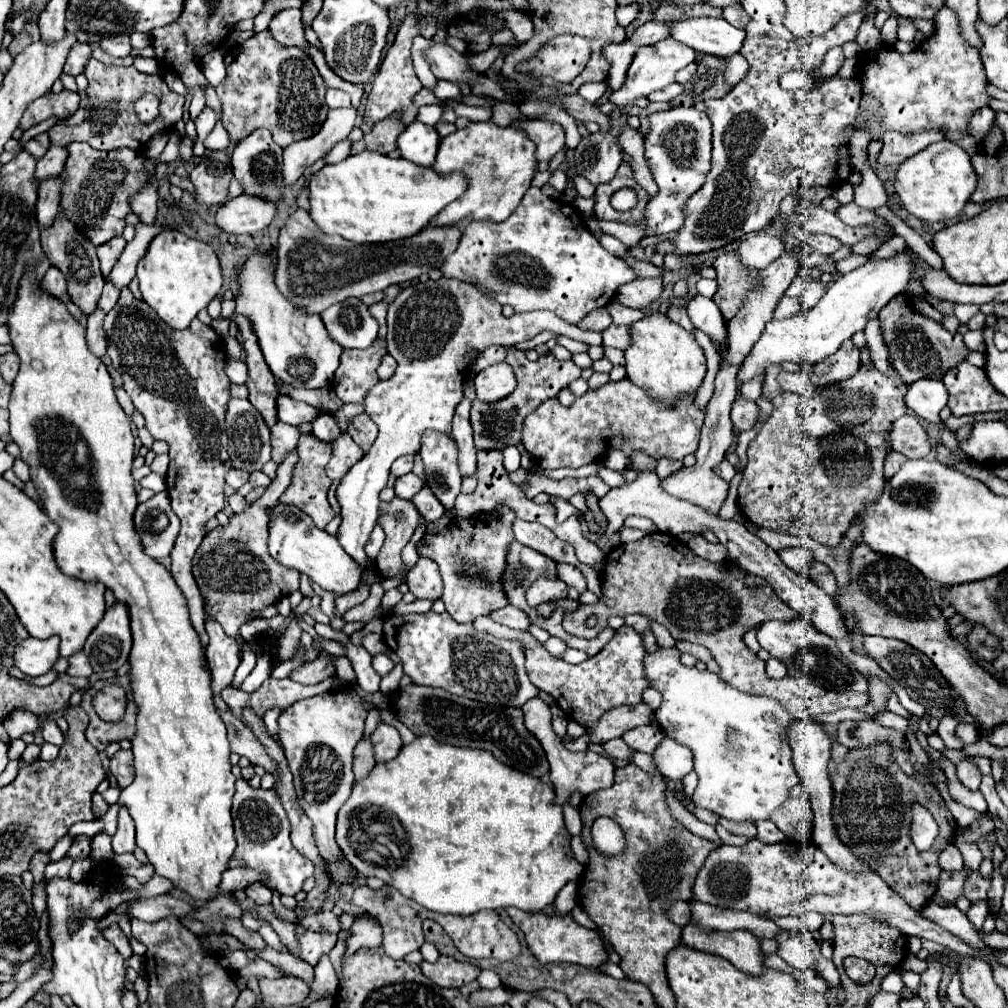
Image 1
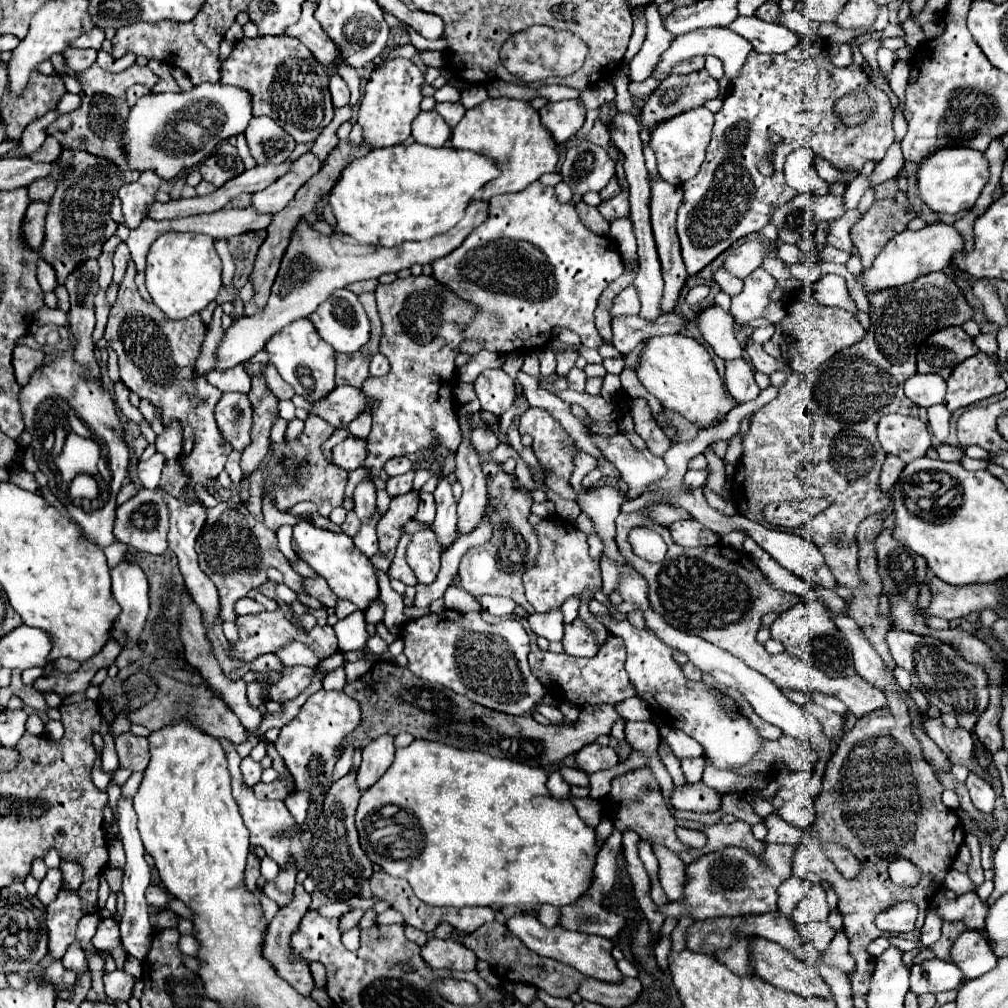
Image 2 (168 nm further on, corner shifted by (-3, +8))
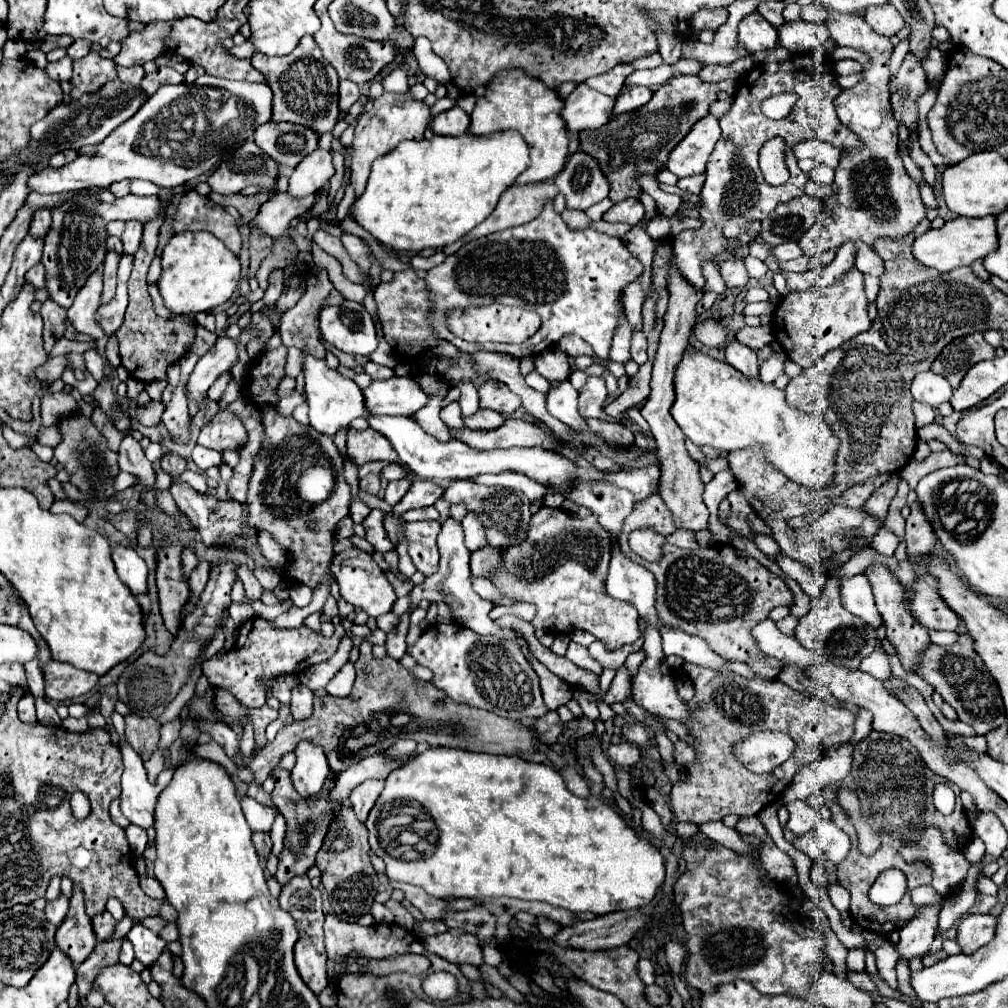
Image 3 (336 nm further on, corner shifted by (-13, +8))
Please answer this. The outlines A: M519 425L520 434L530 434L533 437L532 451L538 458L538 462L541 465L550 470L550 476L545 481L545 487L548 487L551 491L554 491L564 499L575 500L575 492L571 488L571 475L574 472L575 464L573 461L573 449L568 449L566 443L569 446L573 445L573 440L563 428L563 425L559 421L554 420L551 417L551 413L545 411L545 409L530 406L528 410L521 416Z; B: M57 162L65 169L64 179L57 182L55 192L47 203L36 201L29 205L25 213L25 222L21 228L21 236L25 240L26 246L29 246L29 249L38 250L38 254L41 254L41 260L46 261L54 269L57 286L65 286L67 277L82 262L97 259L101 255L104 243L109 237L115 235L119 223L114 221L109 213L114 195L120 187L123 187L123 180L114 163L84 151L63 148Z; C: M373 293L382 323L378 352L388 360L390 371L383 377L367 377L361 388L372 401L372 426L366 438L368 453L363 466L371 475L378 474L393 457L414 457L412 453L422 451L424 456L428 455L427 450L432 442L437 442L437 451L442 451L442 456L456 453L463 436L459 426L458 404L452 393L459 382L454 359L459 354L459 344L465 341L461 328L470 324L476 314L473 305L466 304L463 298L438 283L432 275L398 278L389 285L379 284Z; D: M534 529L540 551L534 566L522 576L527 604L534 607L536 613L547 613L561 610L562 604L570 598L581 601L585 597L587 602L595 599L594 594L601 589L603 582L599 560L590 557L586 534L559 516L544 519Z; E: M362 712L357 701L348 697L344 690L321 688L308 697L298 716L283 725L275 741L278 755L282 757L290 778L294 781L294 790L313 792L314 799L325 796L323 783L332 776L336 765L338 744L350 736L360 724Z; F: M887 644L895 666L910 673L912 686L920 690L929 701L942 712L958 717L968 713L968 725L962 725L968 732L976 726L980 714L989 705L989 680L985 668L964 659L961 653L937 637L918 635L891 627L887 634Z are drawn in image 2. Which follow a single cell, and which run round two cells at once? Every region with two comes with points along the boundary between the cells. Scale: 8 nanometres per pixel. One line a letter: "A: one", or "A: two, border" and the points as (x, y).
A: one
B: two, border (47, 202), (43, 237), (38, 250)
C: one
D: one
E: one
F: one

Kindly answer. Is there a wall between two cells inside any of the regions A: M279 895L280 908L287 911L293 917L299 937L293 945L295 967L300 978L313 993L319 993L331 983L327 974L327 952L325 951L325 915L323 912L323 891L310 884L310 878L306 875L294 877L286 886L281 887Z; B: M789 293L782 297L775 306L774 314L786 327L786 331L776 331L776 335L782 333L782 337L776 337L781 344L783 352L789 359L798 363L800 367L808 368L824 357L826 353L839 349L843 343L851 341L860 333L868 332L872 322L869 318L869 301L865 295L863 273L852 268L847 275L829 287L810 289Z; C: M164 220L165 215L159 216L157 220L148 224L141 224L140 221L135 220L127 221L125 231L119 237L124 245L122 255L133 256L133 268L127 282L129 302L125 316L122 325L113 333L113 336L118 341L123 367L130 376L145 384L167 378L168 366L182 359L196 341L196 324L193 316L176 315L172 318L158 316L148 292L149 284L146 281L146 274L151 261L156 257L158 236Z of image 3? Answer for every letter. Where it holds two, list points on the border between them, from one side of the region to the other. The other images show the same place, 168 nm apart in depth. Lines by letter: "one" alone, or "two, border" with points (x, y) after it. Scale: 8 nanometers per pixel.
A: one
B: one
C: two, border (144, 224), (139, 247), (133, 256)

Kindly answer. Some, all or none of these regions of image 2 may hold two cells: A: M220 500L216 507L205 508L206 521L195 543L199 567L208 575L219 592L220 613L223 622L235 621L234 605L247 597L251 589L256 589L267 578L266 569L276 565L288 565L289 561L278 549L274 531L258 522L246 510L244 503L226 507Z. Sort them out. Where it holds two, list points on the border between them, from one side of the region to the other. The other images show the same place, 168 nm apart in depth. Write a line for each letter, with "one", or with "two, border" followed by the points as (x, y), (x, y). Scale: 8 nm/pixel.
A: one

